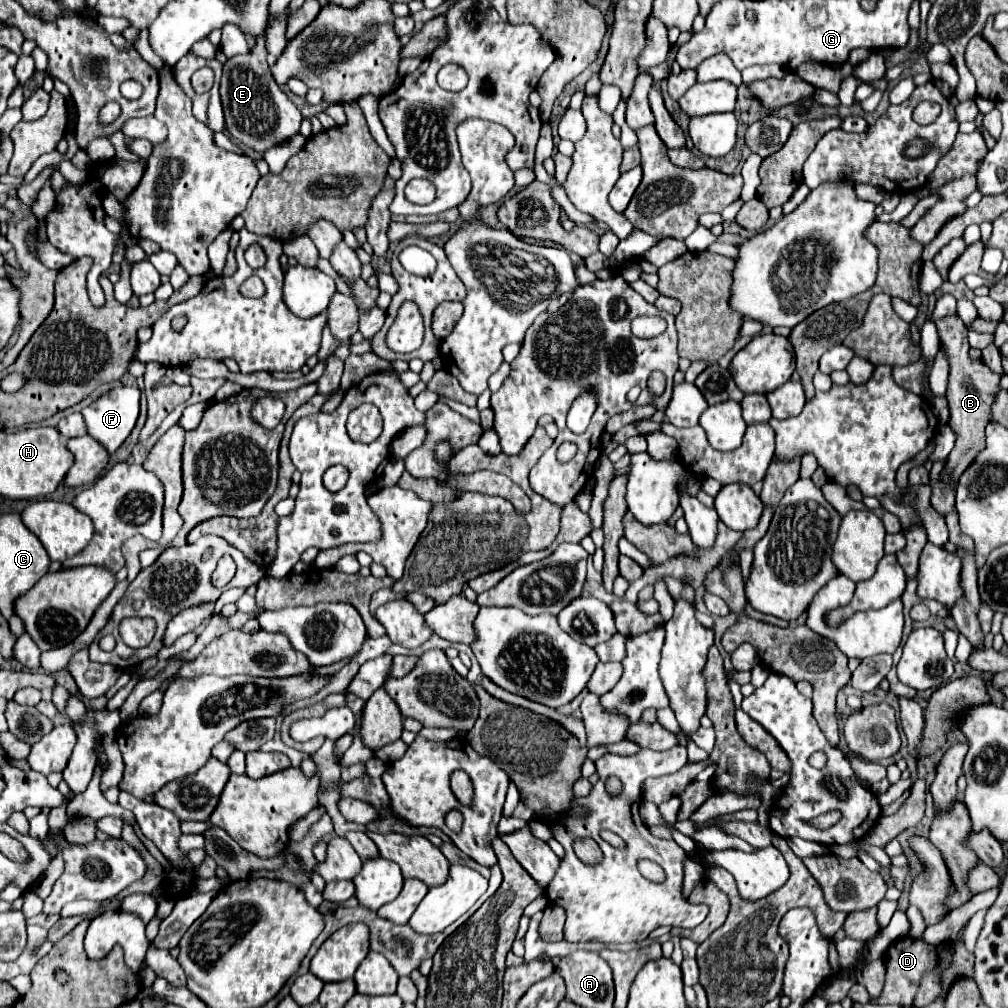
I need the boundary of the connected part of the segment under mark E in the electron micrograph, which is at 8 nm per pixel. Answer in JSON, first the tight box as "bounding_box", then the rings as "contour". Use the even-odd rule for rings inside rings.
{"bounding_box":[220,31,302,153],"contour":[[[264,31],[260,37],[256,37],[256,43],[254,47],[250,47],[250,53],[232,57],[224,63],[224,73],[220,83],[226,129],[238,143],[258,153],[262,153],[264,149],[276,143],[282,143],[290,135],[296,135],[302,123],[302,113],[272,79],[266,55],[268,49],[266,49],[266,31]]]}

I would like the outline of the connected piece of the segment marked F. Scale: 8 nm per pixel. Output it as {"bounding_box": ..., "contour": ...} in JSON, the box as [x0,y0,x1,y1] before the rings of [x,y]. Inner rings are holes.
{"bounding_box":[82,387,140,453],"contour":[[[116,387],[98,401],[82,409],[88,435],[108,453],[114,453],[134,429],[140,411],[140,391],[136,387]]]}

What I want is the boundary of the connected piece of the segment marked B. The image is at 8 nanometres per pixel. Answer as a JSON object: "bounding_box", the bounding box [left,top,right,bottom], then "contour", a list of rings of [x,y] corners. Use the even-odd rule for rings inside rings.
{"bounding_box":[936,317,1000,487],"contour":[[[946,317],[936,321],[940,347],[944,349],[948,363],[950,363],[950,377],[948,377],[948,407],[950,407],[950,421],[948,425],[956,433],[956,445],[948,455],[940,481],[944,487],[956,487],[960,475],[976,461],[976,455],[986,447],[984,443],[984,429],[992,421],[992,403],[1000,391],[1000,375],[990,371],[982,361],[972,361],[968,355],[968,329],[960,317]]]}

